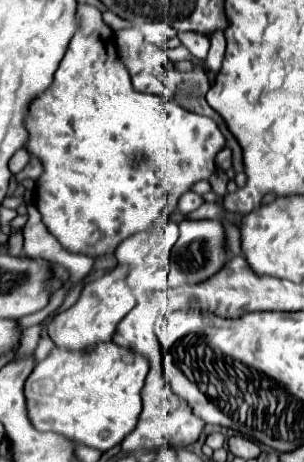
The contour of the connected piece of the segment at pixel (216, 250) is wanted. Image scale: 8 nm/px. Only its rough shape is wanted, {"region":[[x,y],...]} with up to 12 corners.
{"region":[[218,219],[182,221],[168,285],[194,285],[228,259]]}

